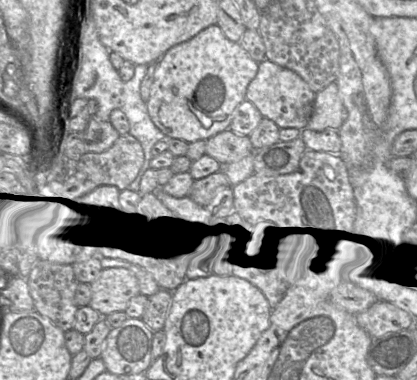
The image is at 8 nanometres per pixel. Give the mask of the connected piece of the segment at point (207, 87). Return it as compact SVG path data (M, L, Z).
M217 24L206 27L191 39L171 47L156 63L150 96L146 102L152 122L167 137L188 143L208 140L229 129L234 111L244 101L247 86L257 74L258 65L259 62L252 59L238 42L228 39Z

